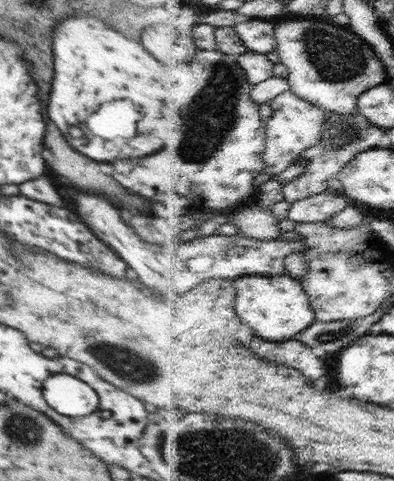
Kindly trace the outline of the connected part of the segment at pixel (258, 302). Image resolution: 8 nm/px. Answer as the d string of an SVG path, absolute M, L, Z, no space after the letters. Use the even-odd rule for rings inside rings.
M287 272L281 275L245 275L236 280L236 286L240 291L237 311L243 318L243 324L250 326L257 335L267 341L289 342L297 339L303 331L309 329L319 319L303 281L289 276Z

